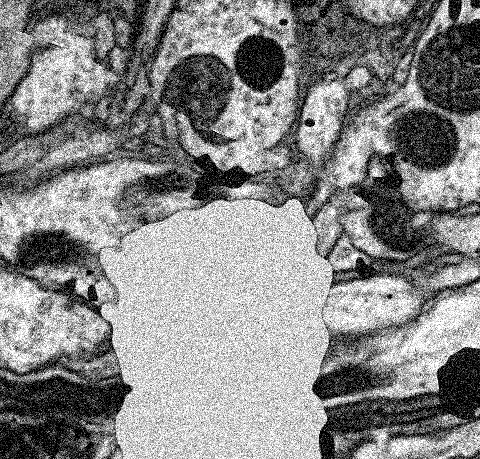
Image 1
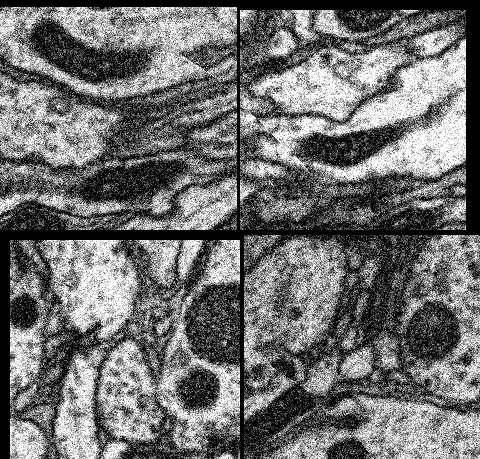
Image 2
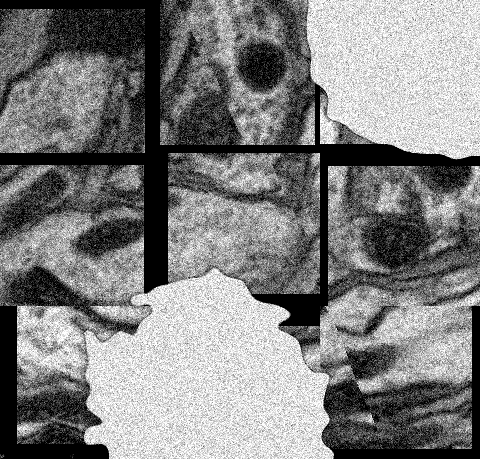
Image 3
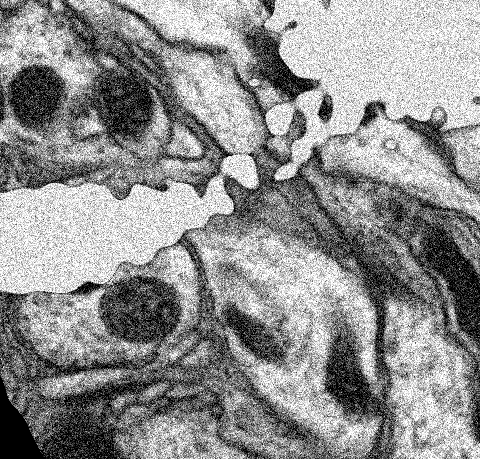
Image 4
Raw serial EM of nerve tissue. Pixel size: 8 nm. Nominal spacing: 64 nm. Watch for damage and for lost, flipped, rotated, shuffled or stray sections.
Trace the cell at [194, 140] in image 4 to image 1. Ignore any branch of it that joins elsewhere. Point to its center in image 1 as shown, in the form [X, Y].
[343, 258]

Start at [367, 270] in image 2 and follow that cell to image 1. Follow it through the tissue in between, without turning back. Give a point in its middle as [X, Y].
[124, 33]

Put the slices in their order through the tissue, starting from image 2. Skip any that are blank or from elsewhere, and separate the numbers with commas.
2, 3, 4, 1

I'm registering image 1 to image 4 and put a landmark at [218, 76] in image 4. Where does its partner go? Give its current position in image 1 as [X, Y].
[387, 319]

